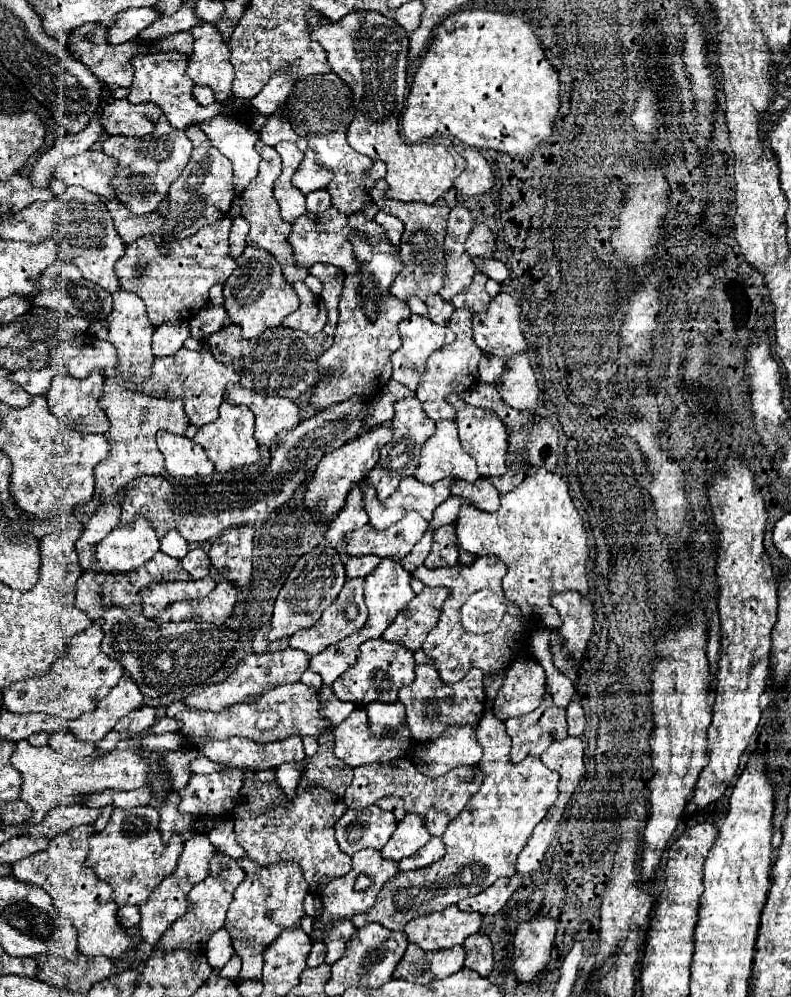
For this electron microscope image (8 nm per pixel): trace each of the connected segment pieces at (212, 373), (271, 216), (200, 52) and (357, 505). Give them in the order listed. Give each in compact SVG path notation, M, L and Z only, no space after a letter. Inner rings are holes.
M180 349L176 355L170 355L170 357L162 357L162 359L154 357L154 363L150 367L150 377L142 381L128 379L126 385L138 391L142 389L150 395L162 395L164 399L180 397L184 401L184 409L190 423L202 427L218 417L218 407L223 401L226 385L238 383L238 381L240 381L240 375L232 367L218 363L208 349L200 349L200 351Z
M262 141L256 143L256 149L258 149L258 153L262 155L260 171L258 171L254 183L250 183L250 187L246 187L246 191L242 191L242 195L240 195L240 199L242 199L242 217L250 223L248 245L254 245L254 247L260 247L260 249L270 251L270 253L278 259L278 263L282 265L282 273L284 273L284 277L286 277L288 283L304 281L306 275L308 275L308 269L306 269L306 267L298 267L298 261L294 259L294 251L292 251L292 247L290 247L288 241L286 241L288 231L290 231L292 225L286 223L286 221L280 217L278 203L276 203L276 199L272 197L274 181L278 179L278 175L280 175L280 171L282 171L280 155L276 153L274 147L268 147L268 145L264 145Z
M202 23L190 29L194 37L194 53L190 57L186 73L196 85L208 85L216 101L224 103L232 93L234 67L230 63L230 51L222 41L216 25Z
M354 483L348 497L346 497L346 505L342 507L342 511L330 521L328 531L326 531L326 539L330 543L330 547L338 549L342 553L342 547L346 547L344 535L350 531L360 529L362 525L368 523L368 515L362 503L362 483Z

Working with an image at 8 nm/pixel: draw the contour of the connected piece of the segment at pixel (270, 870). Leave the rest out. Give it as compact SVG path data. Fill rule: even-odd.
M240 857L238 865L246 871L246 879L236 887L232 895L224 929L232 937L236 955L242 959L238 981L260 979L264 949L282 933L282 929L300 927L300 919L304 915L302 903L308 893L308 883L304 881L302 869L294 861L282 861L270 867L260 867L252 859Z

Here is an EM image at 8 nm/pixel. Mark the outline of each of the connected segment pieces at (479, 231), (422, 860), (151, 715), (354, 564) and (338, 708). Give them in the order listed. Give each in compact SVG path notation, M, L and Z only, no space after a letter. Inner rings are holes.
M482 223L474 225L470 237L466 239L466 251L472 257L492 257L494 249L496 249L494 233L486 225L482 225Z
M432 837L430 843L426 843L426 847L422 847L422 851L416 851L414 855L398 861L400 871L412 871L412 869L420 869L420 867L428 867L436 861L440 861L446 853L446 847L442 843L440 837Z
M140 707L138 711L132 711L130 715L122 717L114 731L106 739L98 743L98 751L110 751L116 747L116 741L120 739L132 739L136 735L142 735L144 731L152 729L152 725L158 721L158 707Z
M360 555L360 557L350 557L346 559L346 575L352 577L366 577L378 567L380 559L376 555Z
M322 687L322 693L324 693L322 699L326 699L326 707L324 707L326 715L324 715L324 717L330 719L330 721L334 721L332 727L336 727L338 723L342 723L342 721L356 709L354 703L342 703L342 701L332 693L330 687Z

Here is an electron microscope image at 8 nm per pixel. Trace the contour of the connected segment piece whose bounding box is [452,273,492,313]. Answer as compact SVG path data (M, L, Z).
M476 273L474 275L474 281L472 281L472 285L470 285L470 289L466 289L466 291L462 291L462 293L458 293L454 299L452 299L452 305L454 307L470 307L472 311L484 311L486 307L488 307L488 303L490 303L490 295L486 293L486 289L484 289L484 285L486 285L486 275L482 275L482 273Z

